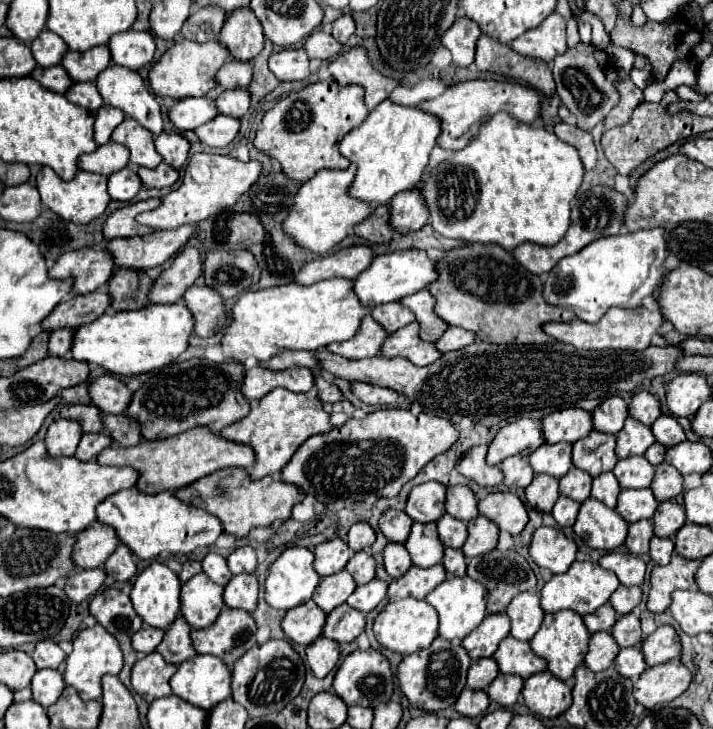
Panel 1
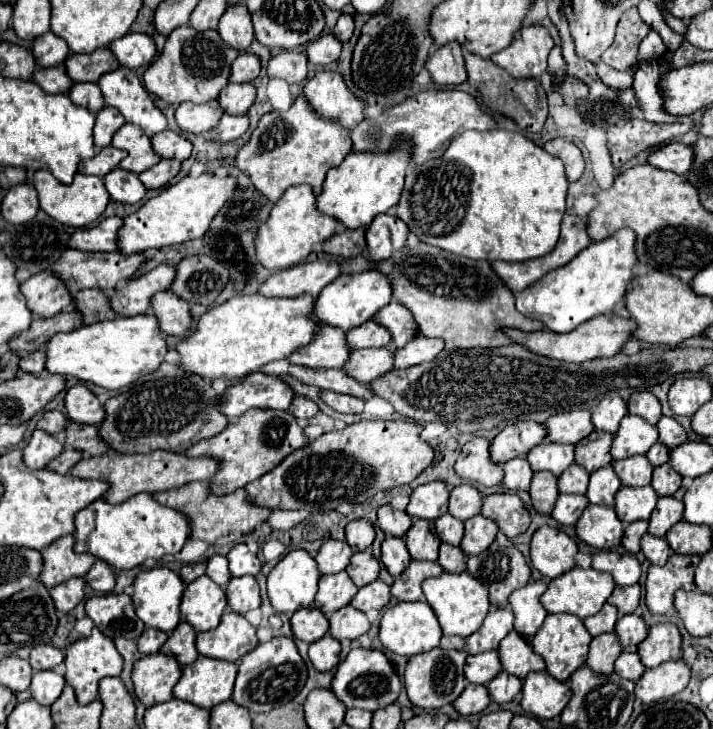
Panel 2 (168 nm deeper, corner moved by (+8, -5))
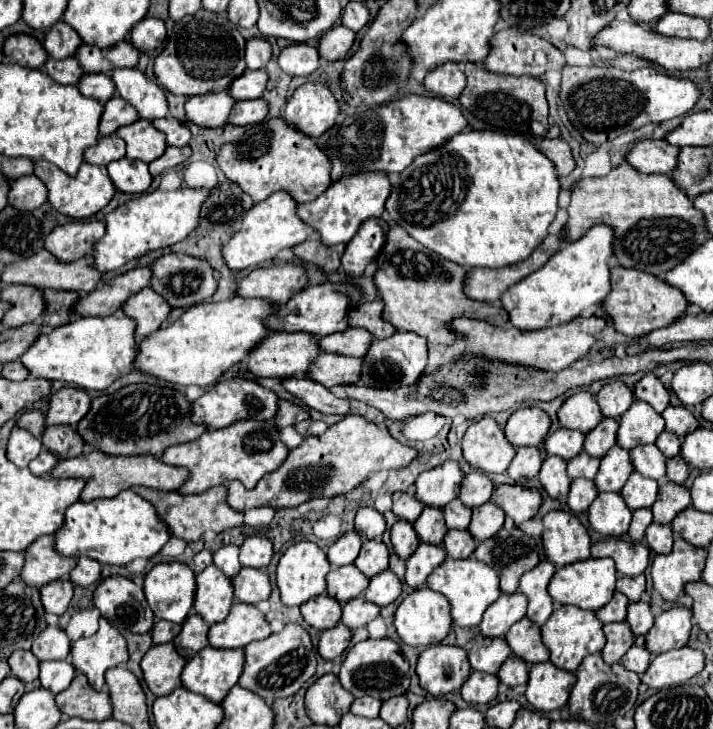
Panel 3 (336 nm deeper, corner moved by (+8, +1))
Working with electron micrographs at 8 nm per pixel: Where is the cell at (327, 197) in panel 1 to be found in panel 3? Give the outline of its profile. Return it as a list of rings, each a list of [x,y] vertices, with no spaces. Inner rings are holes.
[[[277,191],[265,201],[253,205],[253,209],[243,217],[241,229],[223,245],[223,255],[231,271],[259,267],[261,263],[275,259],[279,251],[303,243],[311,233],[315,233],[315,229],[311,229],[311,225],[297,215],[295,199],[287,191]]]

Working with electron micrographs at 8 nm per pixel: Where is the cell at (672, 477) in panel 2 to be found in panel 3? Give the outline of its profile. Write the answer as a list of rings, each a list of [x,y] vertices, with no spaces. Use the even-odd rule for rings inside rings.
[[[671,457],[667,459],[667,479],[673,483],[683,483],[689,475],[689,467],[685,465],[685,461],[681,457]]]

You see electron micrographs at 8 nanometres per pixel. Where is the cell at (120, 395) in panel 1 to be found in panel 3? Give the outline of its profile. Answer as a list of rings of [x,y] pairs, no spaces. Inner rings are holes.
[[[63,387],[51,395],[47,409],[47,425],[77,425],[91,409],[91,397],[83,389]]]

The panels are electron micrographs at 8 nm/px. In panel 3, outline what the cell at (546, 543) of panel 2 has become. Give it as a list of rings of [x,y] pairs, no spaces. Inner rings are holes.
[[[551,511],[543,517],[543,549],[545,557],[555,565],[563,567],[589,557],[591,539],[587,529],[579,523],[573,513]]]

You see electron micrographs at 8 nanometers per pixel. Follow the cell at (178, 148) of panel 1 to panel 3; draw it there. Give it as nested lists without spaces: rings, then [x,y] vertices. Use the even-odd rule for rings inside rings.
[[[163,117],[163,119],[155,119],[153,125],[155,125],[155,129],[159,129],[161,133],[165,133],[167,145],[171,145],[171,147],[185,147],[185,145],[189,145],[191,131],[189,131],[183,123],[179,123],[177,119],[173,119],[173,117]]]

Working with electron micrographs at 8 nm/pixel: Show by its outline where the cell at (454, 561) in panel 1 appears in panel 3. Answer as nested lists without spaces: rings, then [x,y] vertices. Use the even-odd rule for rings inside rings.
[[[449,531],[445,535],[443,547],[447,551],[447,557],[451,559],[467,559],[475,551],[475,541],[467,531]]]

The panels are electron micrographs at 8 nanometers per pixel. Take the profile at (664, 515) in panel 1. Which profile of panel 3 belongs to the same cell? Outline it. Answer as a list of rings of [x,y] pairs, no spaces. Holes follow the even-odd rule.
[[[667,481],[665,485],[659,487],[659,495],[655,505],[651,507],[653,511],[653,521],[659,525],[667,525],[673,521],[673,517],[677,513],[681,513],[683,509],[687,509],[691,505],[691,497],[689,491],[683,485],[671,483]]]

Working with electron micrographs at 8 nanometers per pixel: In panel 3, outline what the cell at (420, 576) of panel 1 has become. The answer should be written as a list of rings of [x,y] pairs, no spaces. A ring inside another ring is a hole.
[[[421,543],[417,547],[417,551],[407,559],[407,571],[405,571],[405,583],[411,589],[421,589],[421,585],[425,583],[425,579],[429,577],[429,573],[439,567],[445,561],[447,553],[445,549],[439,545],[425,545]]]

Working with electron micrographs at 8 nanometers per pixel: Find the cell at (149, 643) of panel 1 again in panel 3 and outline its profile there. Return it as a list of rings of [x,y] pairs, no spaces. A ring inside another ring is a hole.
[[[155,621],[153,629],[151,629],[151,639],[155,645],[159,643],[169,643],[173,641],[173,637],[181,631],[181,625],[175,625],[171,621]]]

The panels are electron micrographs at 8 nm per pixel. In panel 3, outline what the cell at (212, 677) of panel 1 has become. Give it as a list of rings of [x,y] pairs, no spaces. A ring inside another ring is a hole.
[[[205,647],[191,657],[181,673],[185,689],[221,703],[243,671],[243,649]]]

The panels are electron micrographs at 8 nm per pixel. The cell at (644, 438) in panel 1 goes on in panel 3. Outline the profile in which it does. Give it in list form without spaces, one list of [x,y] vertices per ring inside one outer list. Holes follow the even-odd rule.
[[[633,401],[633,405],[623,413],[619,419],[619,431],[617,431],[617,445],[623,449],[633,449],[639,445],[655,443],[657,435],[663,431],[665,421],[661,415],[657,415],[651,405],[643,401]]]

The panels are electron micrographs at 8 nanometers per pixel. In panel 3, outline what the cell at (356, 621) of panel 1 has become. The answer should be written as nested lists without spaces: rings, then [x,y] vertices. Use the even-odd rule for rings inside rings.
[[[355,597],[343,605],[343,617],[341,623],[347,625],[351,631],[357,627],[365,627],[369,621],[373,621],[379,615],[379,607],[365,601],[363,597]]]

